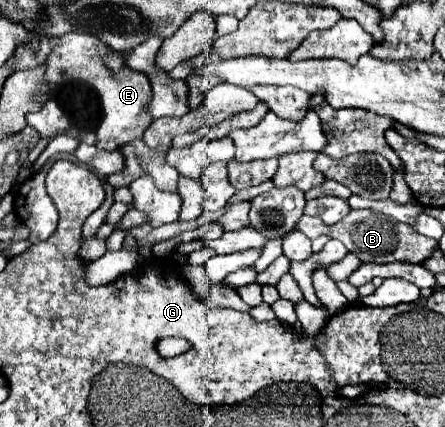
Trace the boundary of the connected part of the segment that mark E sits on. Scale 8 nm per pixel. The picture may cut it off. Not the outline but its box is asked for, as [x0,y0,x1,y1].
[45,31,153,151]

